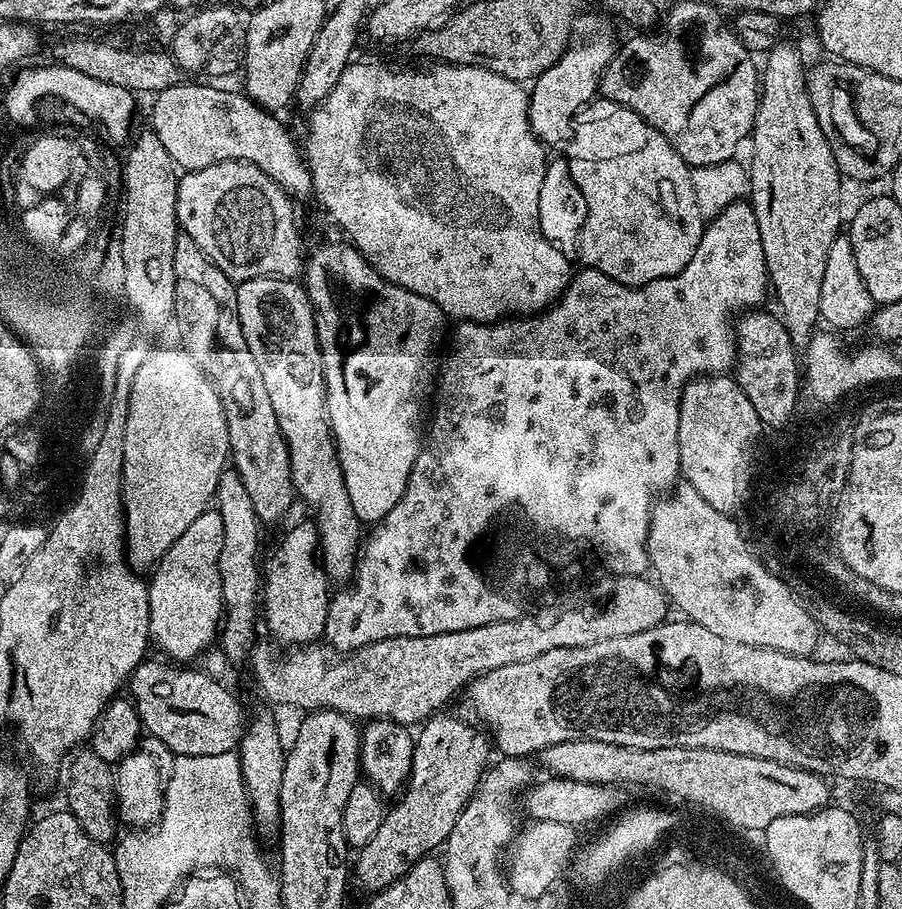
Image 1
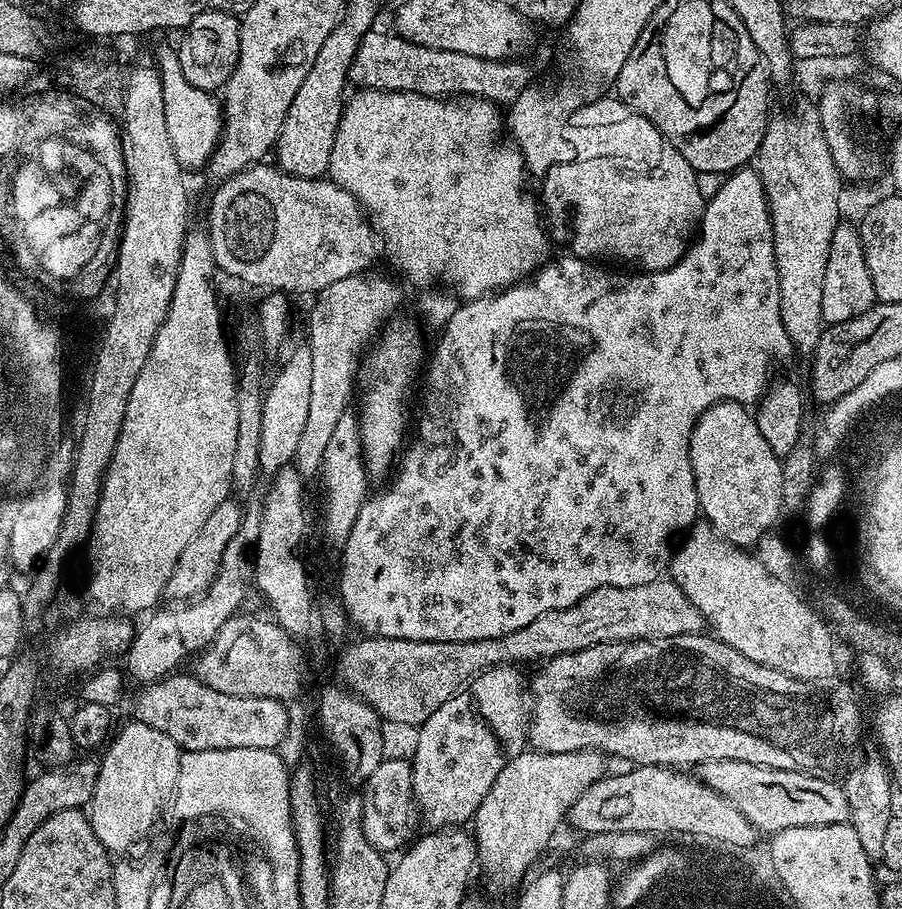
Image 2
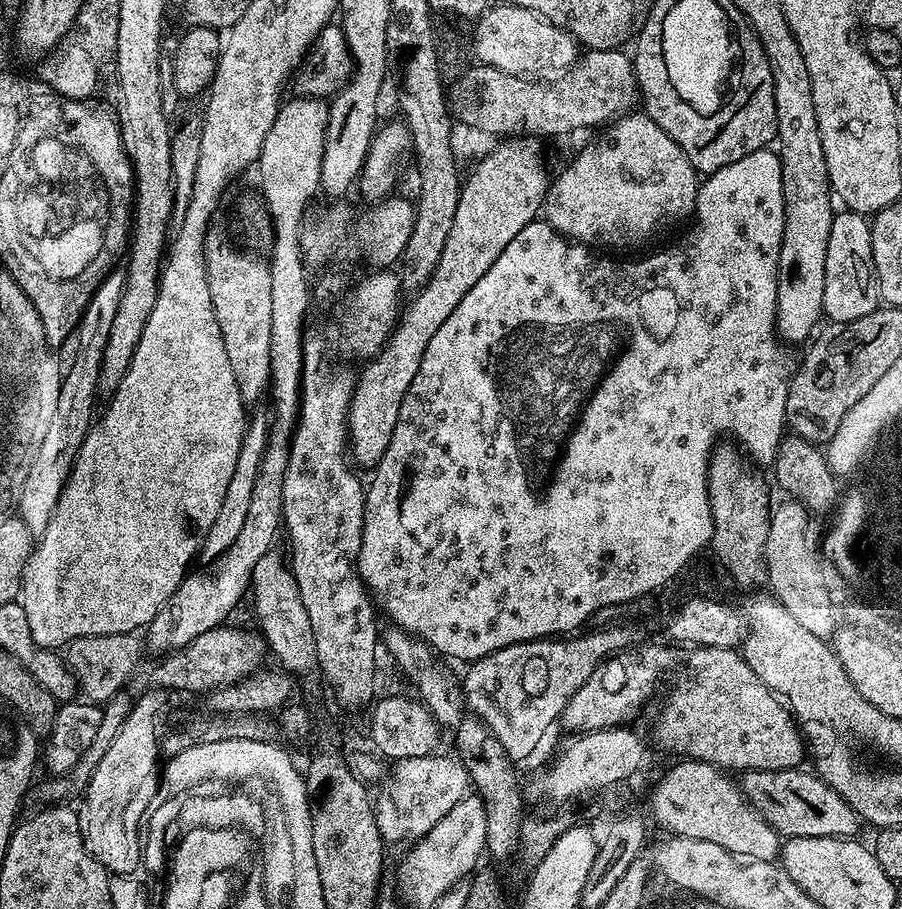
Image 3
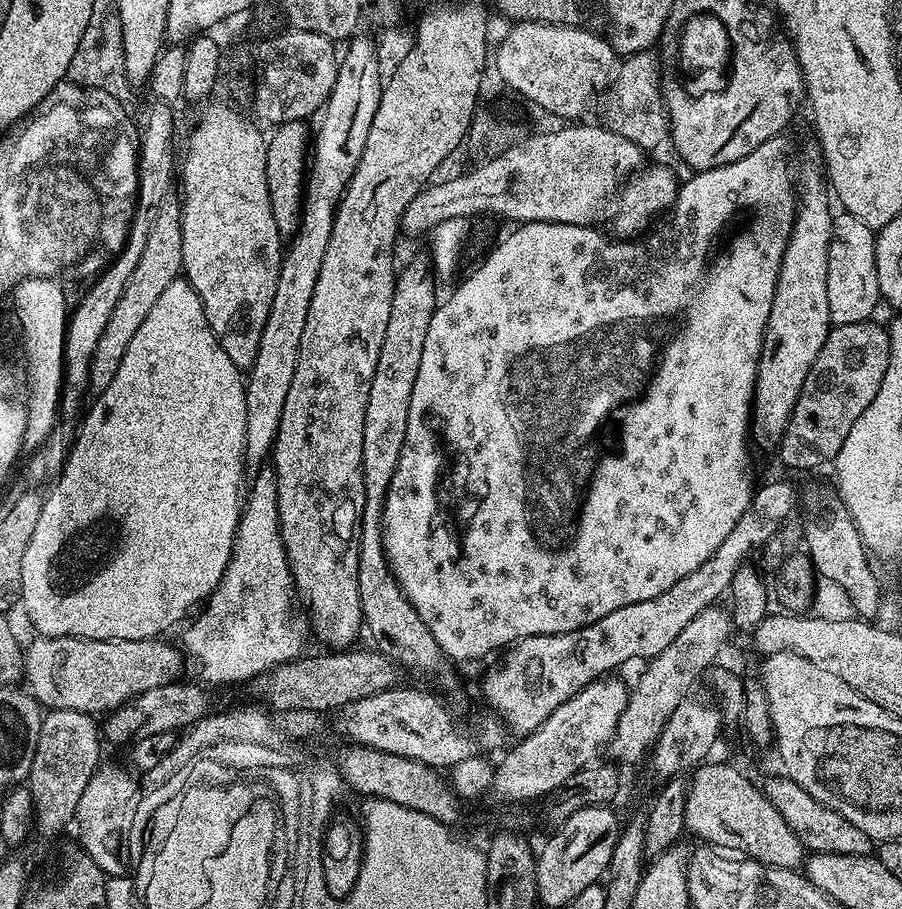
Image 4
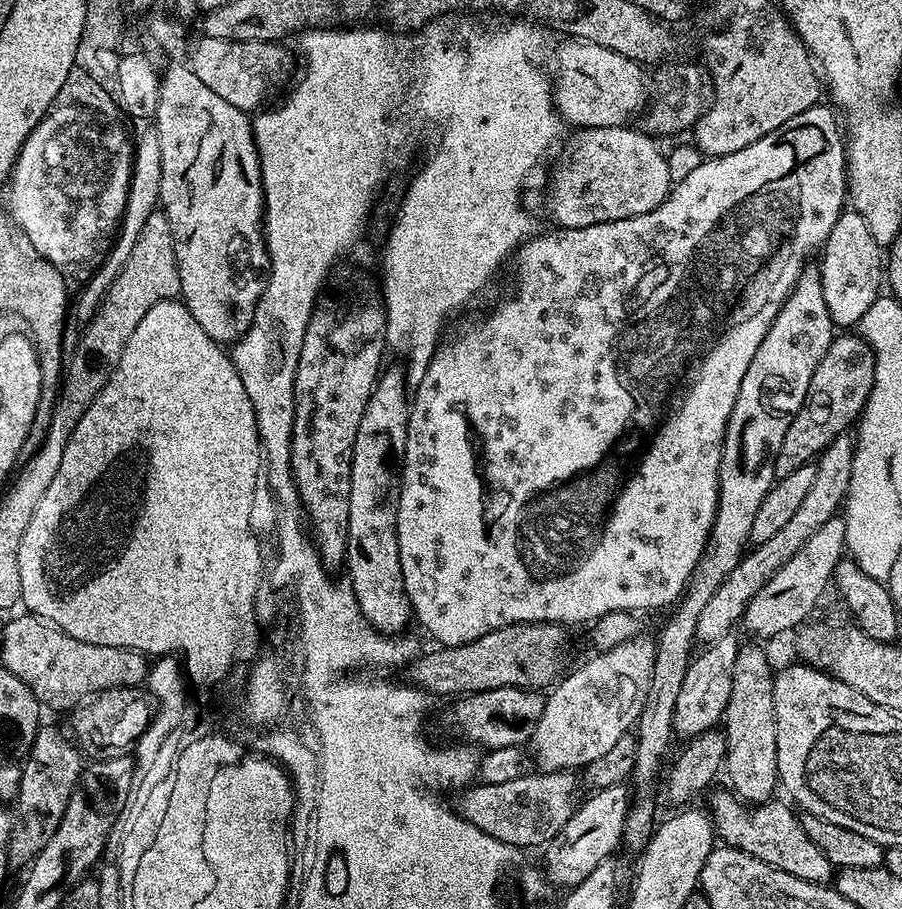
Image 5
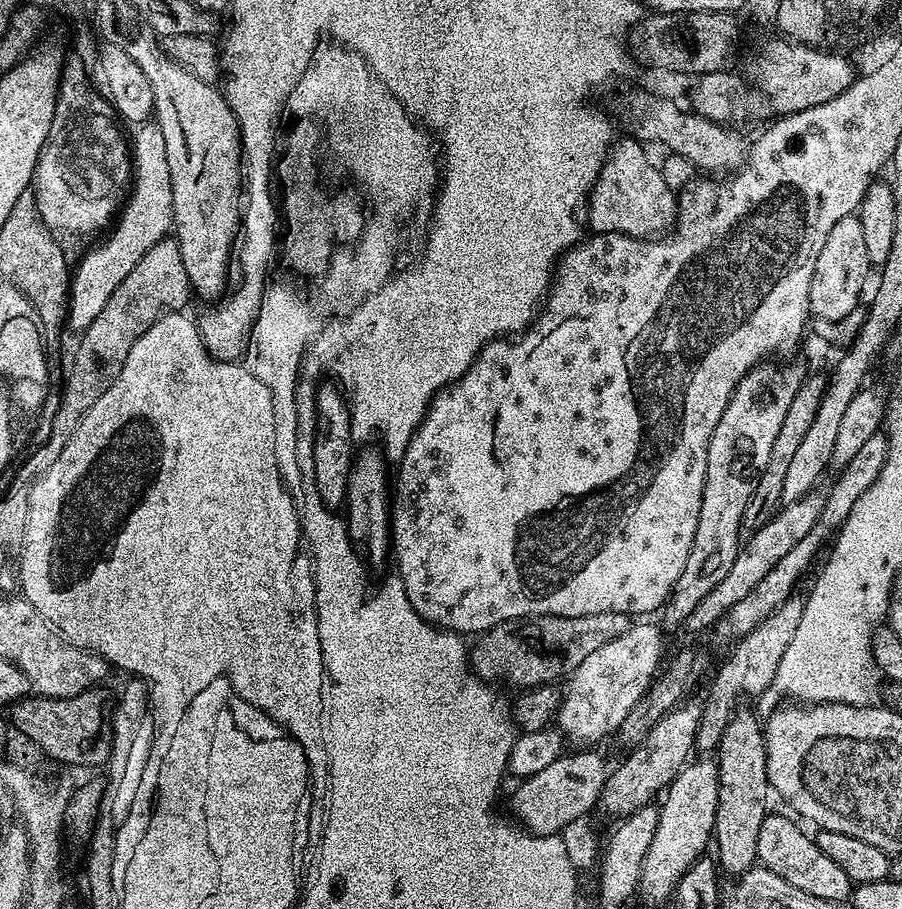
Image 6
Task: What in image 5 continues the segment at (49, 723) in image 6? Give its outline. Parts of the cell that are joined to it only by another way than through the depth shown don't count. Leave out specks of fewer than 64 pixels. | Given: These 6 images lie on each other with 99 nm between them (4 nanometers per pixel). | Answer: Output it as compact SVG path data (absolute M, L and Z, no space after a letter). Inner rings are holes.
M143 687L111 688L71 709L70 736L89 761L109 760L117 756L118 750L128 750L135 745L140 735L153 722L153 715L153 696Z

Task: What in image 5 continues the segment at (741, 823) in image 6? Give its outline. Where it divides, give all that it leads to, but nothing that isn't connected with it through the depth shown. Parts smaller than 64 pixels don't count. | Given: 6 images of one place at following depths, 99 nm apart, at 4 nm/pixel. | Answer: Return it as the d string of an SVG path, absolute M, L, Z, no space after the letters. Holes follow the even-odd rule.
M741 643L734 663L729 702L722 719L724 741L728 747L724 754L723 771L728 772L732 793L749 806L767 804L773 799L772 791L778 788L778 738L776 737L776 715L774 714L774 667L768 656L756 644Z

